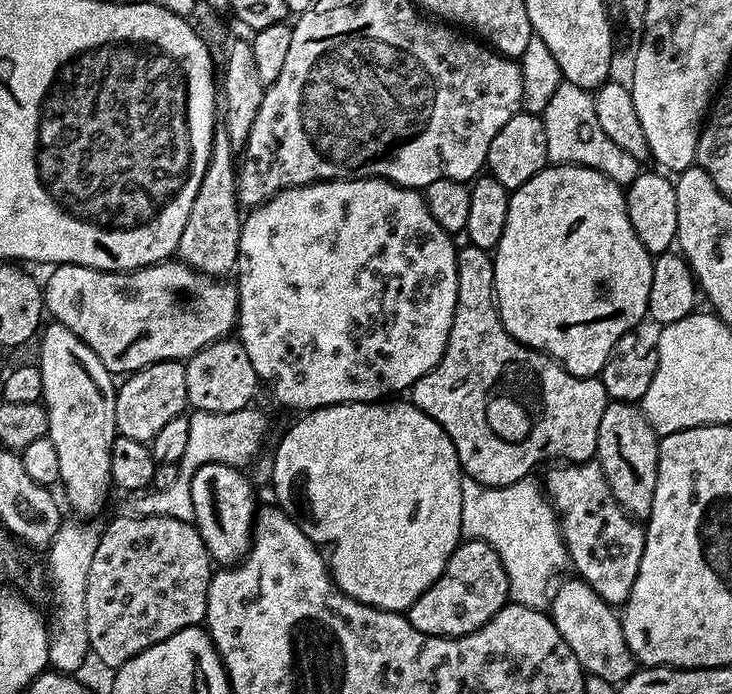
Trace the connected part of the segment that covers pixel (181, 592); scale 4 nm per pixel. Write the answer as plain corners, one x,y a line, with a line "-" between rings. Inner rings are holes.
120,516
112,520
96,538
90,574
86,578
86,634
93,657
97,656
109,670
130,662
142,650
178,634
183,628
205,623
208,614
208,591
214,561
200,537
195,523
169,516

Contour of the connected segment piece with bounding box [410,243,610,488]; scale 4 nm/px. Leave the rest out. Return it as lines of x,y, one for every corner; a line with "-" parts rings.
470,243
463,247
456,253
458,302
454,306
454,322
448,331
446,350
438,366
412,385
410,403
446,430
450,442
454,442
463,475
488,488
510,486
531,477
543,460
569,464
591,461
596,454
598,426
610,403
602,380
570,374
545,352
528,348
511,336
496,309
493,253

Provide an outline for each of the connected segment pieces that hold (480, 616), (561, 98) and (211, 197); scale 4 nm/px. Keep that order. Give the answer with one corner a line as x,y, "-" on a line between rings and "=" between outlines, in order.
465,539
454,554
450,554
446,570
442,570
439,578
409,606
406,615
414,630
422,630
422,634
427,636
465,636
486,626
486,622
490,622
490,618
494,618
494,614
498,614
498,610
502,610
507,603
508,579
502,558
498,558
496,551
486,542
=
560,82
553,92
551,89
547,93
542,119
546,126
546,150
553,165
579,164
581,168
592,168
621,186
632,184
640,176
641,161
626,154
622,146
614,146
603,132
598,114
594,114
594,96
589,89
=
223,126
217,127
212,138
210,162
206,166
202,186
198,186
198,198
194,198
190,218
186,218
186,227
182,229
178,249
179,259
189,268
213,278
227,277
235,269
236,259
240,253
238,242
242,223
242,205
236,199
237,171
237,153
230,146
230,138

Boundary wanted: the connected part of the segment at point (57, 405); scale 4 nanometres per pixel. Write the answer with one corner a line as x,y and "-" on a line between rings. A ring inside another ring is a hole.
55,322
49,323
49,325
50,325
49,328
47,325
47,327
45,327
43,329
43,331
41,331
39,333
39,336
38,336
38,341
40,340
40,360
38,359
38,367
40,369
40,373
42,374
42,403
44,405
45,412
48,413
48,437
50,438
50,442
54,442
54,446
55,446
56,452
58,454
58,474
60,475
59,487
61,489
64,488
64,496
65,497
63,496
63,499
66,501
66,504
67,504
66,499
68,499
68,504
70,507
73,508
74,511
77,512
77,513
73,512
73,513
75,513
75,515
77,517
88,518
88,517
84,517
84,516
96,516
99,514
100,511
103,510
104,503
106,503
108,500
108,488
111,489
113,487
112,475
110,474
110,450
114,446
114,442
116,441
116,438
118,435
117,430
116,430
116,415
114,414
114,406
116,405
116,390
117,390
118,384
117,384
117,381
115,381
115,382
112,381
112,380
115,380
113,373
108,372
106,370
106,366
102,366
102,362
98,358
98,354
94,354
94,350
90,350
90,346
86,346
86,342
82,342
70,330
66,330
66,326
62,326
61,324
58,324

